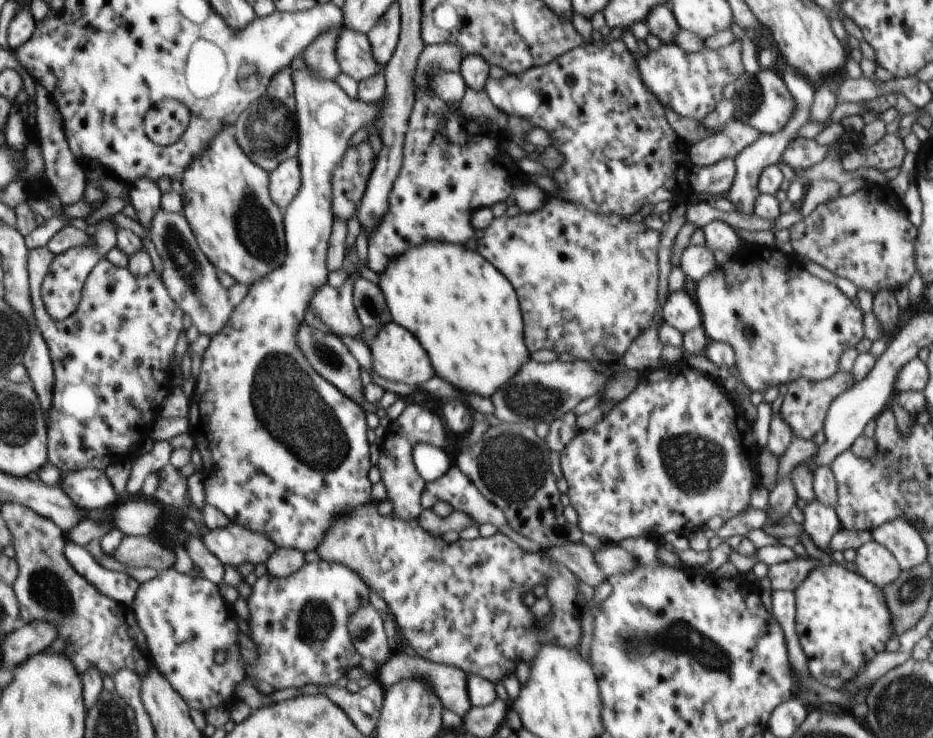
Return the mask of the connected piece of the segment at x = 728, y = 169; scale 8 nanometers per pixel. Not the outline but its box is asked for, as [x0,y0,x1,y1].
[689,157,735,195]

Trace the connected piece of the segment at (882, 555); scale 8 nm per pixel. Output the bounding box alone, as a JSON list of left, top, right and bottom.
[850,541,902,589]

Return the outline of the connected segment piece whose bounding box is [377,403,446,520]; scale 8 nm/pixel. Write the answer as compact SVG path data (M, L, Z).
M421 403L408 404L398 419L390 421L384 441L379 446L380 458L378 458L377 466L381 482L386 487L386 495L388 495L386 500L394 509L390 515L395 515L401 520L418 519L423 510L421 495L425 490L426 482L418 475L411 454L412 448L420 442L444 449L446 446L445 429L442 420L432 410Z

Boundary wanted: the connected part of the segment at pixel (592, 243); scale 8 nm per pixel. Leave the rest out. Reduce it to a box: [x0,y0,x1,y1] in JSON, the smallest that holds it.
[476,196,661,363]

